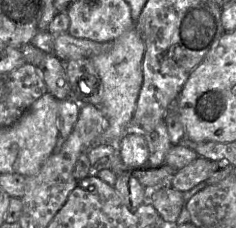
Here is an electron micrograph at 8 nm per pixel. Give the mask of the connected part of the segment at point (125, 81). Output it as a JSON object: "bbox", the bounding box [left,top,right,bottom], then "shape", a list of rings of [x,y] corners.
{"bbox":[91,27,145,145],"shape":[[[132,27],[112,41],[112,48],[91,58],[103,83],[103,100],[100,107],[108,119],[108,128],[99,136],[100,145],[118,145],[131,130],[131,121],[143,83],[145,44]]]}

